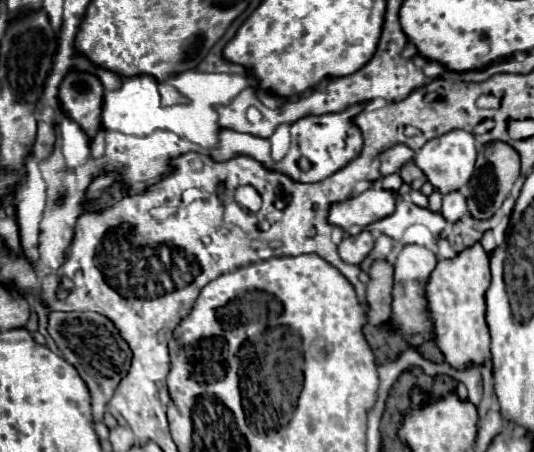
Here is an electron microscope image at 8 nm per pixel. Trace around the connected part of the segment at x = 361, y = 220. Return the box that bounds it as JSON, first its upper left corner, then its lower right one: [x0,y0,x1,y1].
[328,190,396,230]

